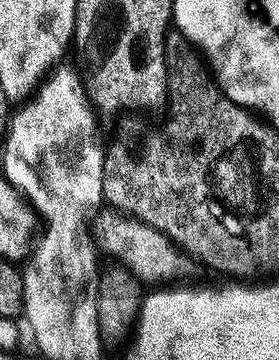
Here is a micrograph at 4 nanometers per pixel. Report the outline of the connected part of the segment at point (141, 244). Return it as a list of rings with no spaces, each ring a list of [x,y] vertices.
[[[110,208],[103,209],[101,213],[92,222],[92,241],[95,247],[105,257],[107,254],[108,257],[114,258],[110,260],[117,260],[127,270],[131,270],[139,283],[174,284],[177,283],[174,282],[177,278],[193,272],[195,263],[175,243],[171,242],[167,234],[152,228],[146,222],[140,222],[137,218],[115,212]]]

